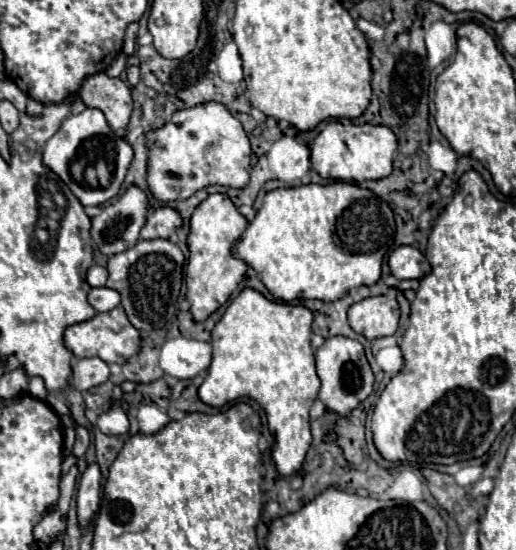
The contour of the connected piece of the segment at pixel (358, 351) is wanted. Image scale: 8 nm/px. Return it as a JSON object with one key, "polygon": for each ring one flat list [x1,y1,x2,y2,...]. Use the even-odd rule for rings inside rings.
{"polygon":[[330,337,316,351,316,371,320,377,318,399,326,405,328,411,338,413,340,417,348,417,370,393,374,387,374,375,366,361,364,347,348,337]]}

